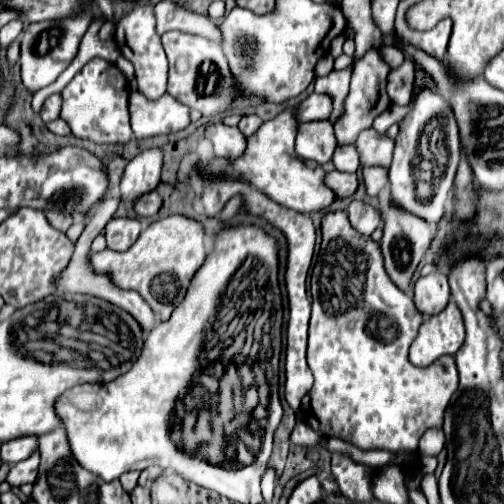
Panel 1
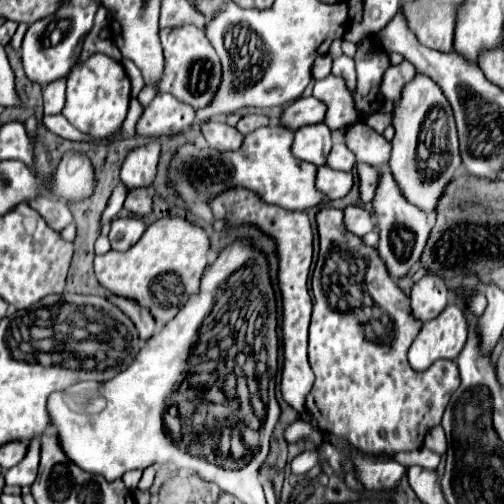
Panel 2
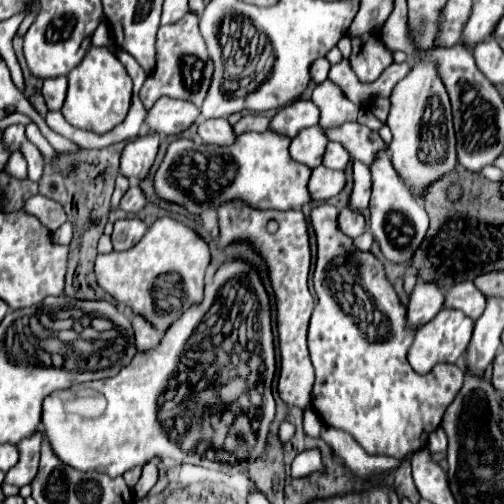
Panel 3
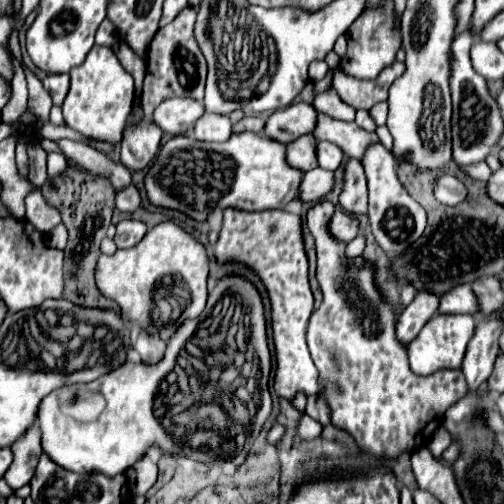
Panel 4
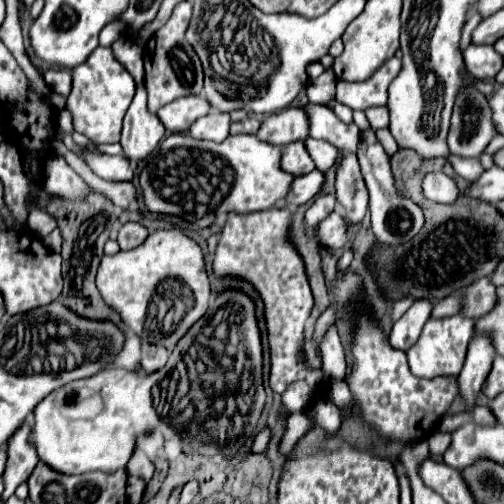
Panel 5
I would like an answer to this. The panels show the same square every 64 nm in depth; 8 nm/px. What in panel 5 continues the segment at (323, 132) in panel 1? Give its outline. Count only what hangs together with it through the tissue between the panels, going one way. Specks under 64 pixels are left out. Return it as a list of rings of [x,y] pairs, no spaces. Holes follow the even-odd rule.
[[[292,142],[282,148],[280,168],[292,176],[304,176],[312,172],[316,166],[312,164],[312,158],[304,148],[304,142]]]

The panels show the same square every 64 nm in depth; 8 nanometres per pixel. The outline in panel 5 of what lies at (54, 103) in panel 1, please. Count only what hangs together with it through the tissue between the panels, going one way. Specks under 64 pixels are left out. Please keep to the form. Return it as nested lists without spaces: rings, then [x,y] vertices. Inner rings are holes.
[[[48,70],[48,72],[44,74],[44,80],[46,80],[46,84],[48,84],[54,92],[58,92],[58,94],[62,94],[62,96],[68,96],[68,94],[70,94],[72,74],[70,74],[68,70]]]

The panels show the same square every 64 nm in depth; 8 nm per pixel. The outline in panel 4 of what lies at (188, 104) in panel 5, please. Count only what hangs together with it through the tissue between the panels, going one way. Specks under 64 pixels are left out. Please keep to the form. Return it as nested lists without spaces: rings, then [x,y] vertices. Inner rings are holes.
[[[172,98],[164,100],[156,110],[152,120],[170,136],[186,134],[188,128],[204,114],[204,104],[194,98]]]

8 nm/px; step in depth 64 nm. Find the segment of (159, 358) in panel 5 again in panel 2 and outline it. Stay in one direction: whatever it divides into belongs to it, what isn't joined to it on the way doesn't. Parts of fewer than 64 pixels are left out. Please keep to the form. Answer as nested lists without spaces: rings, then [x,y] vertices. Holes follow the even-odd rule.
[[[110,296],[110,302],[120,306],[120,310],[124,310],[126,316],[134,322],[140,340],[148,340],[156,334],[156,322],[152,320],[152,314],[146,308],[140,308],[134,300],[124,300],[120,296]]]

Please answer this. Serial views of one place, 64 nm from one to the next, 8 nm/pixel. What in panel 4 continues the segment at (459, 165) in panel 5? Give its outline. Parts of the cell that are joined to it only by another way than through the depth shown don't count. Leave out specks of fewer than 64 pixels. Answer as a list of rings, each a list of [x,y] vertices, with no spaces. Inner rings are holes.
[[[485,161],[468,166],[460,165],[460,168],[474,180],[488,181],[488,178],[492,175],[492,171]]]

